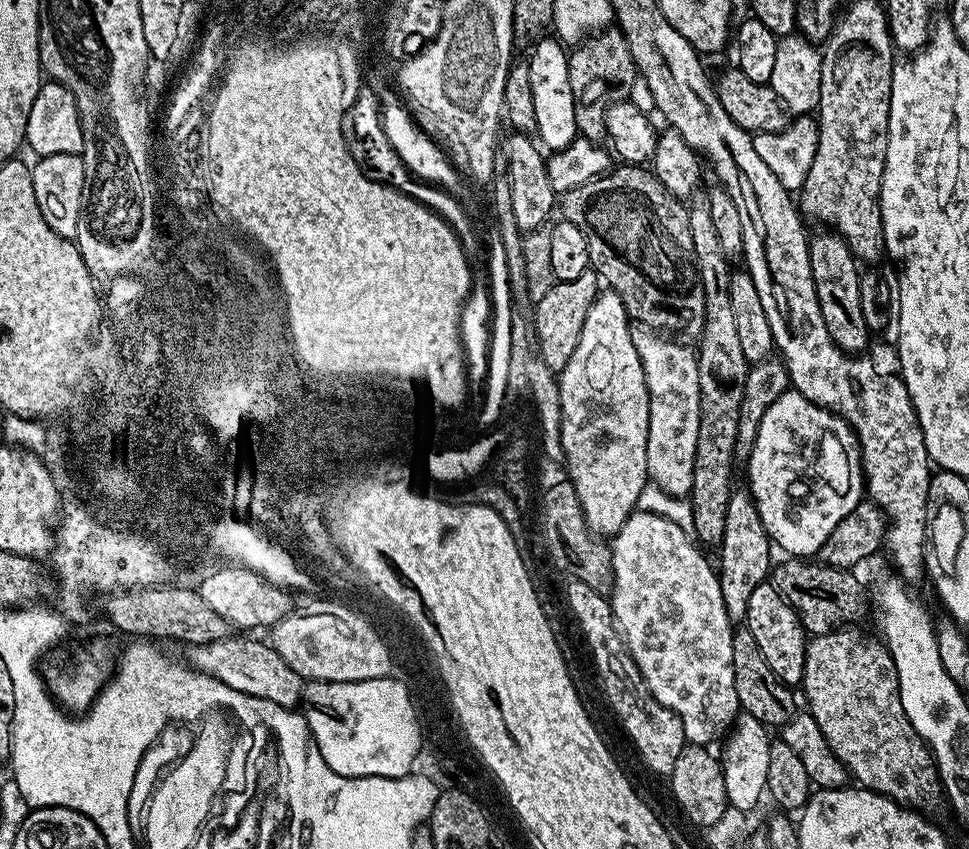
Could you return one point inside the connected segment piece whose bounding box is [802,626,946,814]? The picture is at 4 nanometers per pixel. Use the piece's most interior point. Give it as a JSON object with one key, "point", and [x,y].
{"point":[850,683]}

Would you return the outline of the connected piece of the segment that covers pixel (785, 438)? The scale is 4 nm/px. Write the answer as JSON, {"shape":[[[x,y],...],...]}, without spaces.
{"shape":[[[801,392],[782,393],[766,410],[750,454],[746,487],[758,506],[758,514],[762,514],[762,526],[766,526],[768,539],[779,551],[781,548],[792,558],[815,557],[838,522],[858,507],[866,489],[859,459],[848,453],[848,448],[856,447],[856,433],[852,427],[842,417],[810,402]]]}

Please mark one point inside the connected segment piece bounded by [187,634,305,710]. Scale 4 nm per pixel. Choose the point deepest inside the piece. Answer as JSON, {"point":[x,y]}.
{"point":[249,666]}

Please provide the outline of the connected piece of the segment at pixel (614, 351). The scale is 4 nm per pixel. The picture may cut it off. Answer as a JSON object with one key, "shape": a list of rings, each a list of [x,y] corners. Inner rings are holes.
{"shape":[[[601,291],[586,314],[578,346],[570,354],[570,362],[558,373],[561,406],[561,444],[564,451],[563,463],[568,464],[567,479],[572,481],[582,506],[582,514],[588,529],[600,538],[611,538],[637,511],[639,495],[644,485],[649,483],[646,466],[646,442],[650,402],[648,387],[638,358],[638,350],[632,341],[630,317],[618,293]]]}

